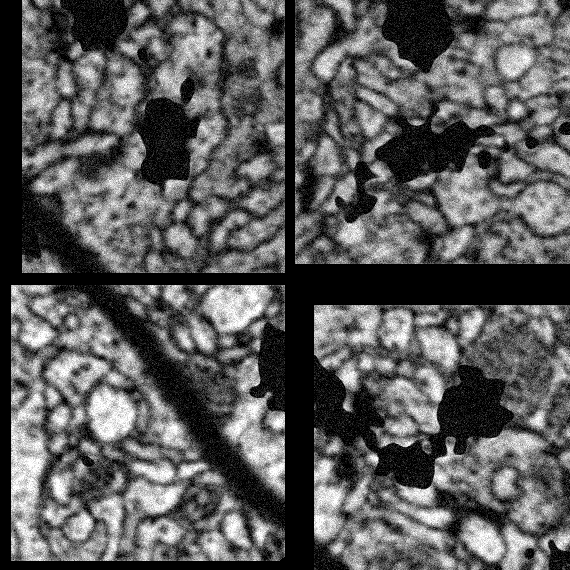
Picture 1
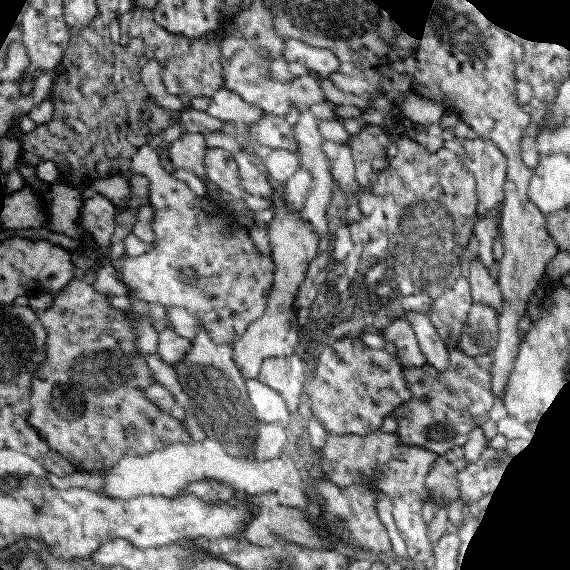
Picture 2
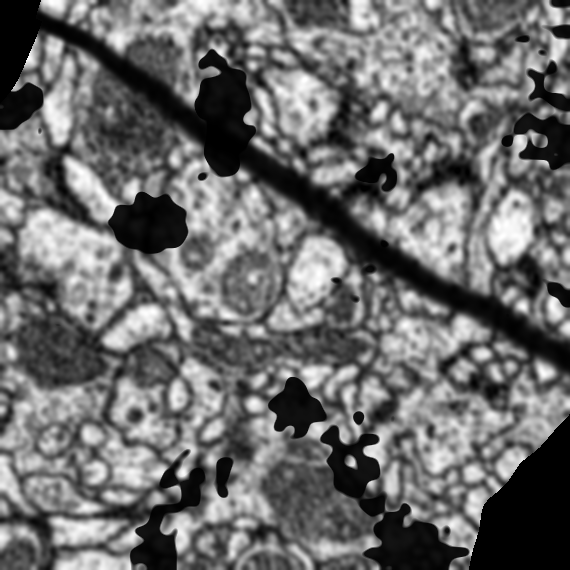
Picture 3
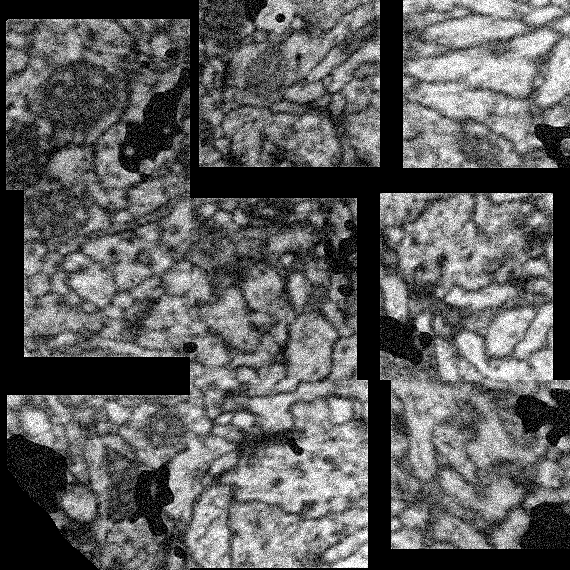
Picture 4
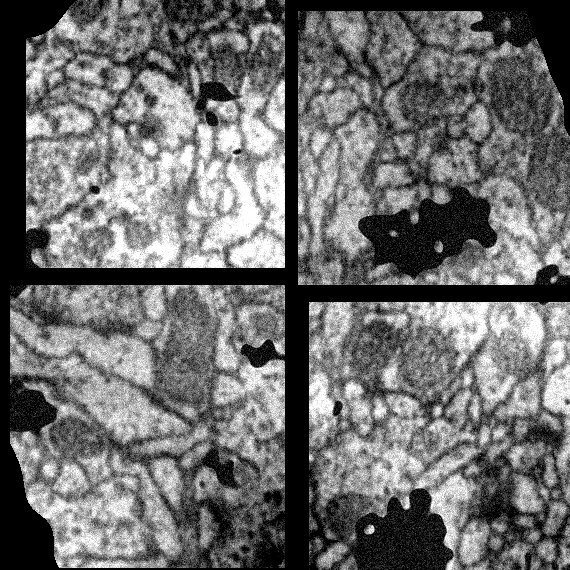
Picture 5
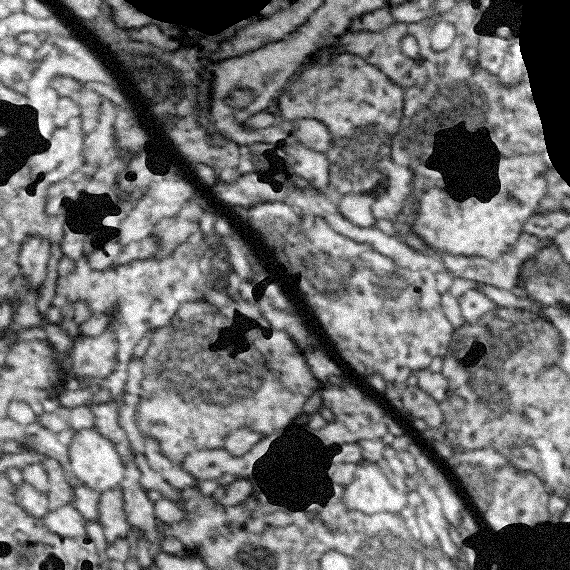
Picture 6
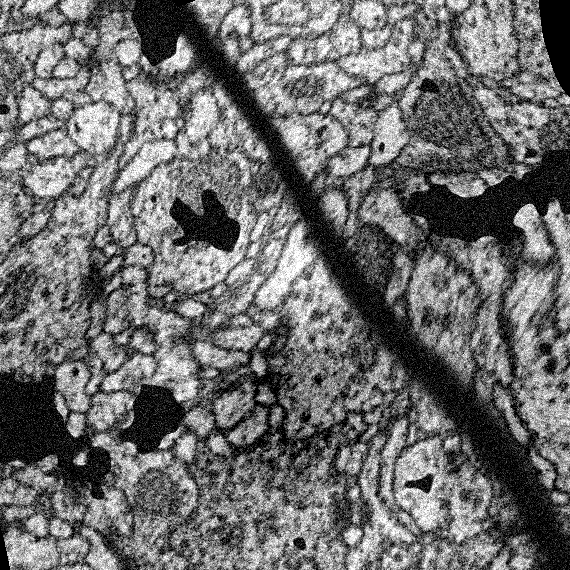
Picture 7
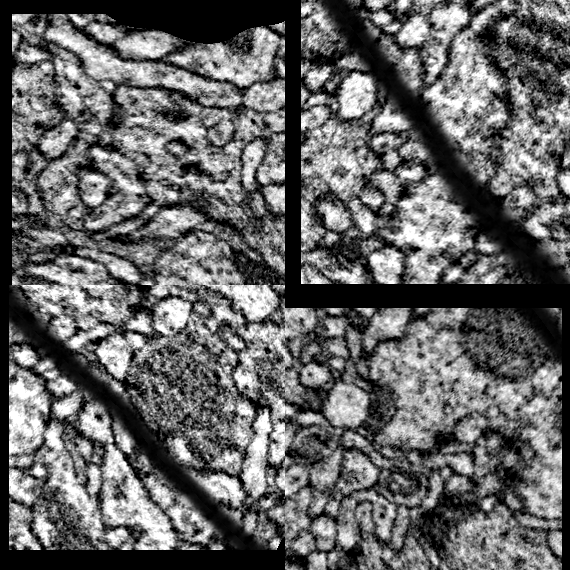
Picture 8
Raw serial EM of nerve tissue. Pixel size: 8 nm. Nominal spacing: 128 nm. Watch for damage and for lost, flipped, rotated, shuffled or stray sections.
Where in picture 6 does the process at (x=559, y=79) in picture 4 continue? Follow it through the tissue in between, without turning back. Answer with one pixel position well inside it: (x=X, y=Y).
(x=150, y=295)

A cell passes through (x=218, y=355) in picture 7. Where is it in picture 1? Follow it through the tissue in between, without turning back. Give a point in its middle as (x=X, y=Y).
(x=398, y=323)

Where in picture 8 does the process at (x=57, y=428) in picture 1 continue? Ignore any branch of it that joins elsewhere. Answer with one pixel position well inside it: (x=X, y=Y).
(x=313, y=376)

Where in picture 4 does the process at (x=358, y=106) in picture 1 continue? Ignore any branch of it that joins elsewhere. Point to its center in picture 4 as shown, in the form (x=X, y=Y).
(x=341, y=412)

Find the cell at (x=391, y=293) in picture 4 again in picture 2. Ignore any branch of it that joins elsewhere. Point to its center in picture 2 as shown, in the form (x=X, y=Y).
(x=270, y=442)

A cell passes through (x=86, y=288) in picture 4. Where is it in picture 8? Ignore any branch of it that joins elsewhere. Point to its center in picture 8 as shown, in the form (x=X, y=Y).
(x=114, y=352)

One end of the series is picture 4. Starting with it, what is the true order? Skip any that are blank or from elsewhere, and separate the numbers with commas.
4, 5, 2, 7, 6, 3, 8, 1

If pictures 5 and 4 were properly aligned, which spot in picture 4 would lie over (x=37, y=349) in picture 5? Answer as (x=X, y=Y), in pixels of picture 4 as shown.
(x=457, y=487)

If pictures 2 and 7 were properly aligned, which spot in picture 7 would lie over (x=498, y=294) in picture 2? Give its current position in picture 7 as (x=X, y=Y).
(x=191, y=111)

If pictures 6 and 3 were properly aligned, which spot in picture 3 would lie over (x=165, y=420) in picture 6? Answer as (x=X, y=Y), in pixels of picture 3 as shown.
(x=437, y=244)

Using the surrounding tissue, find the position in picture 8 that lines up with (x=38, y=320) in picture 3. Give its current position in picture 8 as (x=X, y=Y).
(x=248, y=238)

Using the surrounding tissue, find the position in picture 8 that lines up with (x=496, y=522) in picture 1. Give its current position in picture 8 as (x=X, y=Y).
(x=151, y=492)

